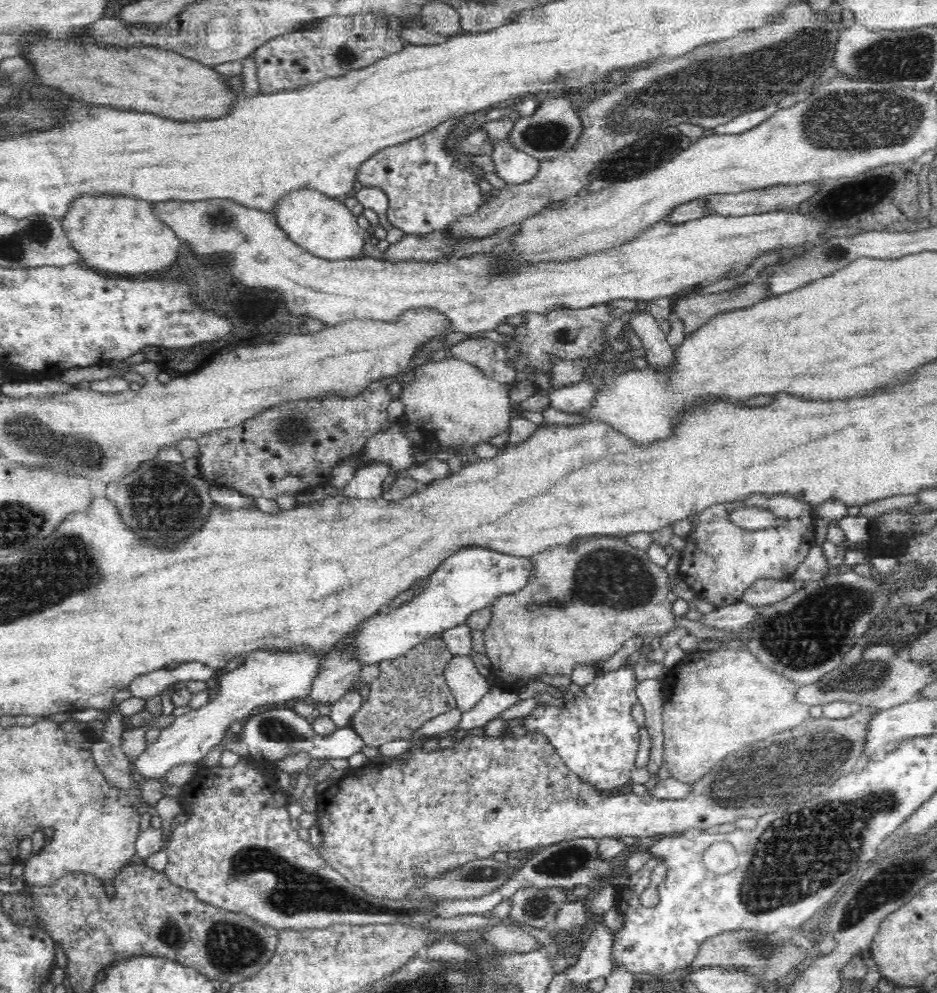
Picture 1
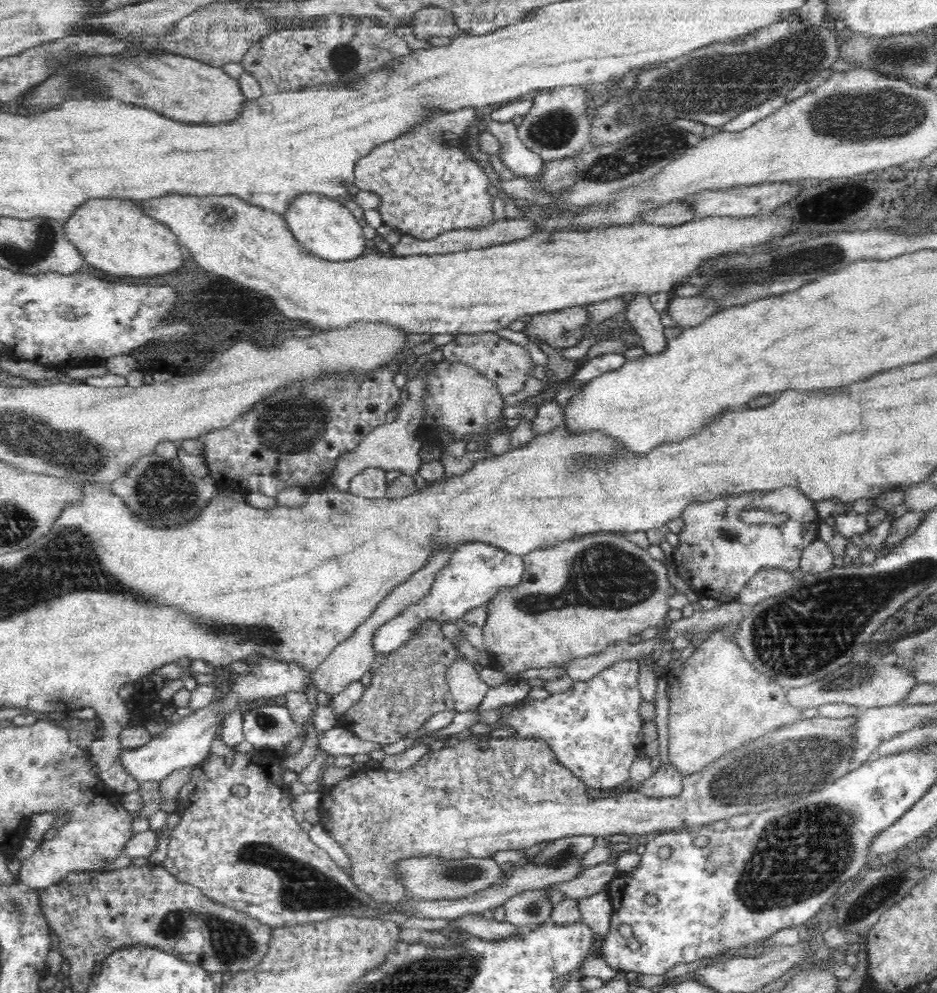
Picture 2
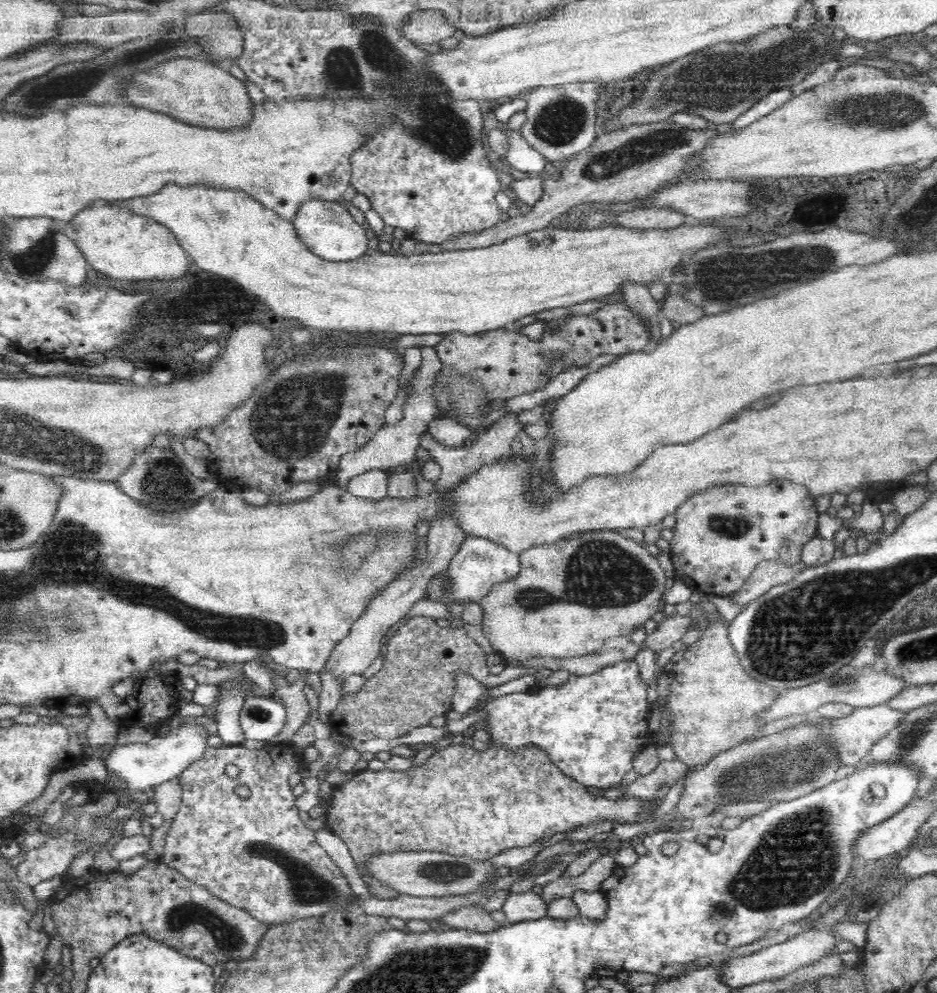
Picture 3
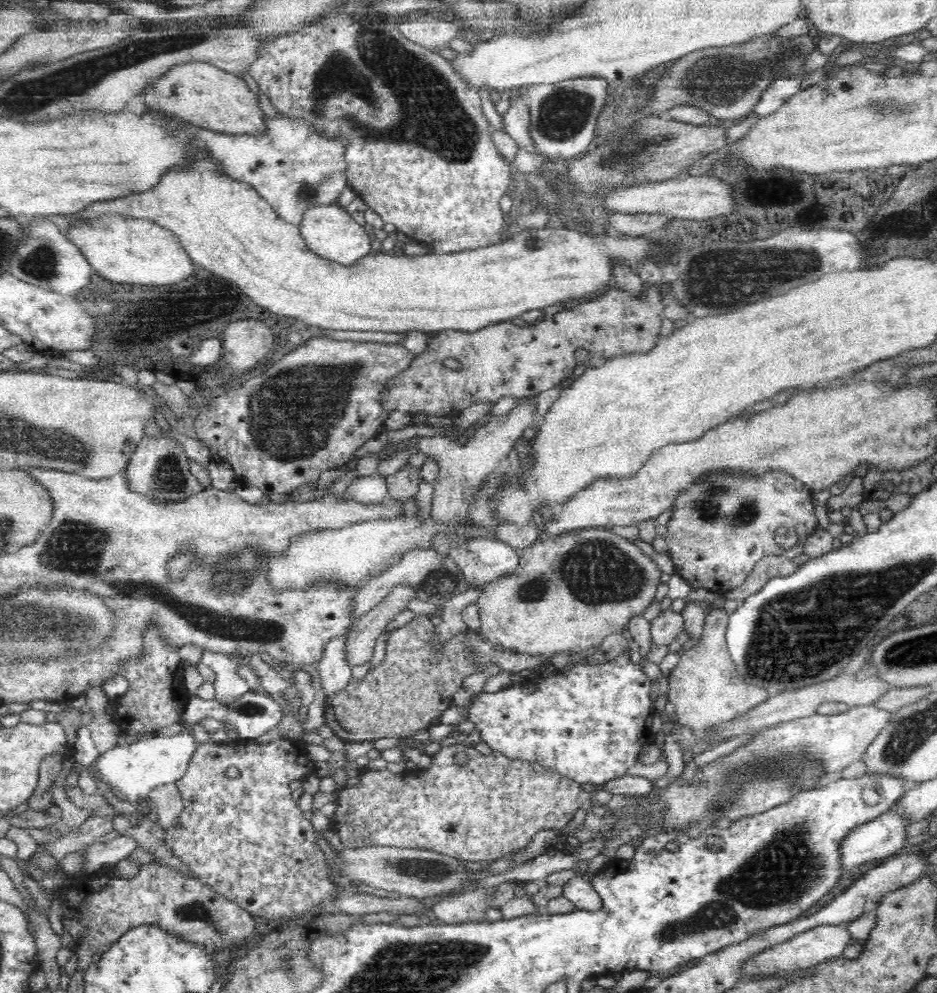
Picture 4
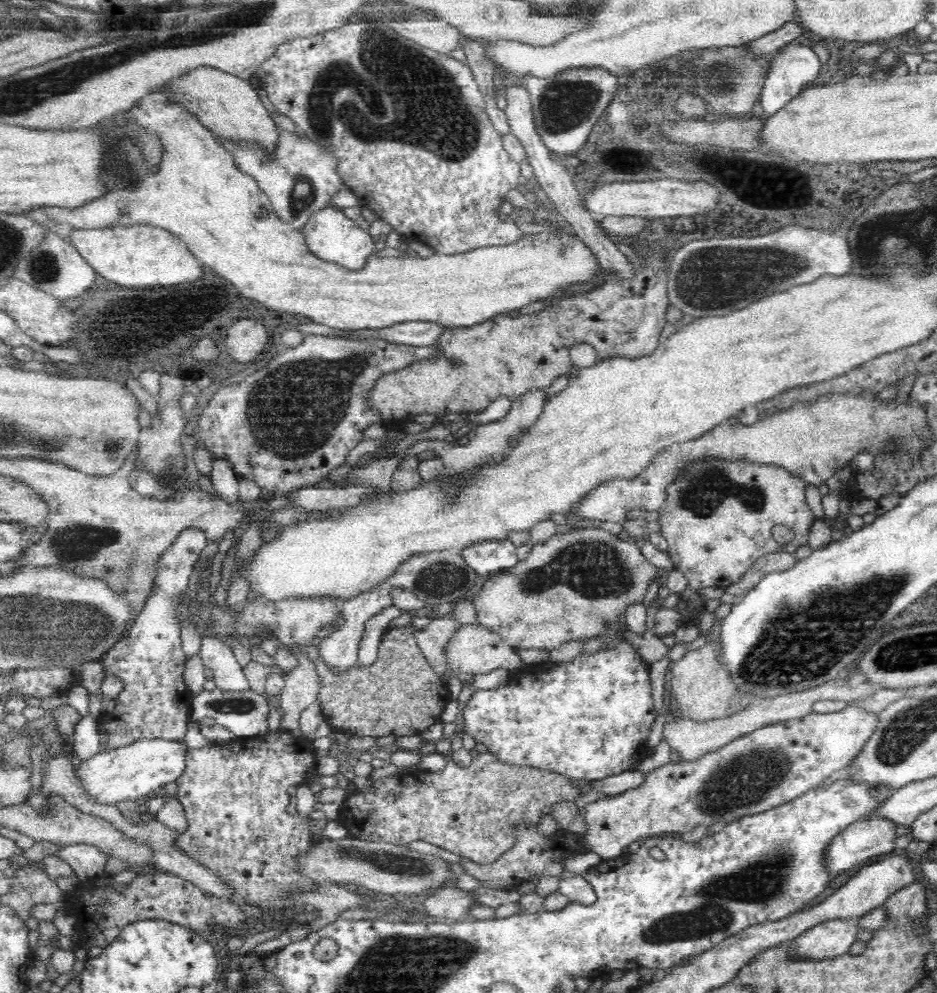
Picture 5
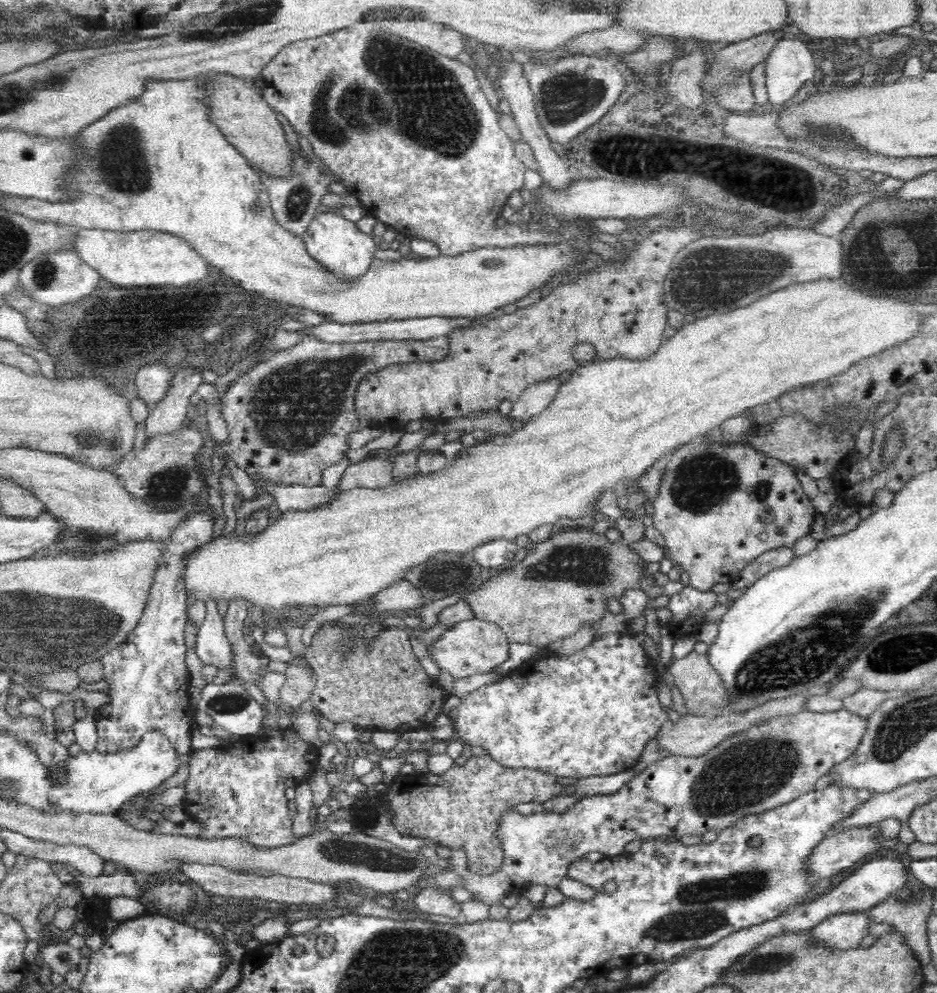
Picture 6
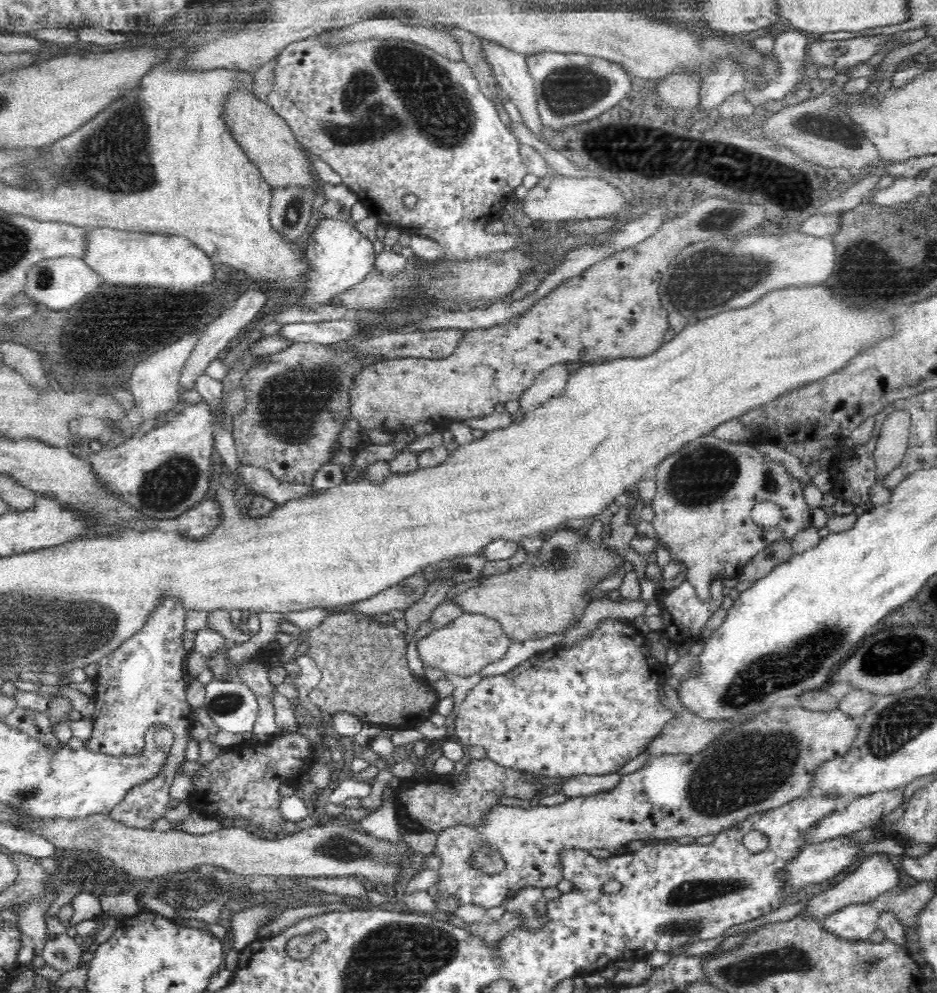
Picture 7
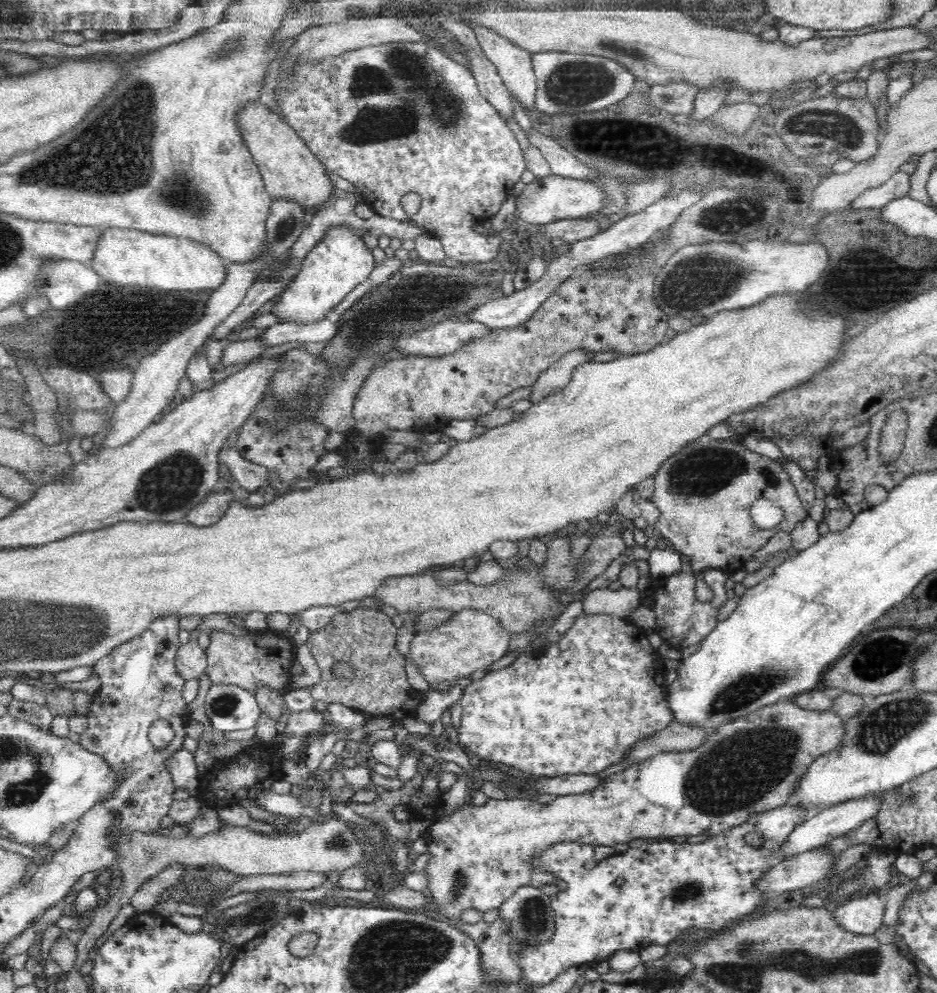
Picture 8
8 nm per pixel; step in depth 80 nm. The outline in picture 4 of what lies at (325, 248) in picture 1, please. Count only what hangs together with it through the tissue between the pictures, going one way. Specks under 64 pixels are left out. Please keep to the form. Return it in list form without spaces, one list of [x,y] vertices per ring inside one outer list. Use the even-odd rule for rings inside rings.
[[[337,202],[312,206],[304,212],[298,228],[307,247],[319,257],[335,260],[343,265],[352,265],[371,253],[371,240],[365,227],[358,224]]]

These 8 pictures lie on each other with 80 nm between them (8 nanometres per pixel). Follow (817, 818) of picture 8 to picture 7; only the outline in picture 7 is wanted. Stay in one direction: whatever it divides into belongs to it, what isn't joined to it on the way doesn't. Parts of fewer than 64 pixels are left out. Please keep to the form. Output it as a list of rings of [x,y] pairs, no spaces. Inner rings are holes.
[[[898,788],[849,799],[828,818],[824,818],[810,834],[806,834],[806,844],[818,844],[824,840],[852,835],[864,828],[875,827],[882,817],[900,805],[903,794]]]

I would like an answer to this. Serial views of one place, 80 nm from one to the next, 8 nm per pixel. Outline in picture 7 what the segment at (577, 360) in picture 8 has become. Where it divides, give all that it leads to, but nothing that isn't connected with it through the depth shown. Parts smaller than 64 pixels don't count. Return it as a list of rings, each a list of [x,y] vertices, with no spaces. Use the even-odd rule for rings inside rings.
[[[564,362],[542,371],[518,399],[520,409],[517,417],[529,410],[537,409],[551,398],[558,396],[563,391],[570,375],[568,363]]]

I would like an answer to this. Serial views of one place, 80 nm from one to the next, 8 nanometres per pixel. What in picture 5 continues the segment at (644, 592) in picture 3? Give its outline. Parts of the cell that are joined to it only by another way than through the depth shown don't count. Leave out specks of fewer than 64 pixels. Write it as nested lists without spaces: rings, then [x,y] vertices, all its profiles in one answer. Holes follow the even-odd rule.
[[[596,526],[557,532],[546,542],[534,544],[526,559],[509,572],[488,579],[471,601],[478,613],[479,624],[488,632],[499,634],[513,648],[552,650],[568,640],[586,640],[602,634],[608,622],[618,620],[630,602],[642,600],[648,584],[656,576],[656,566],[646,561],[638,546]]]

